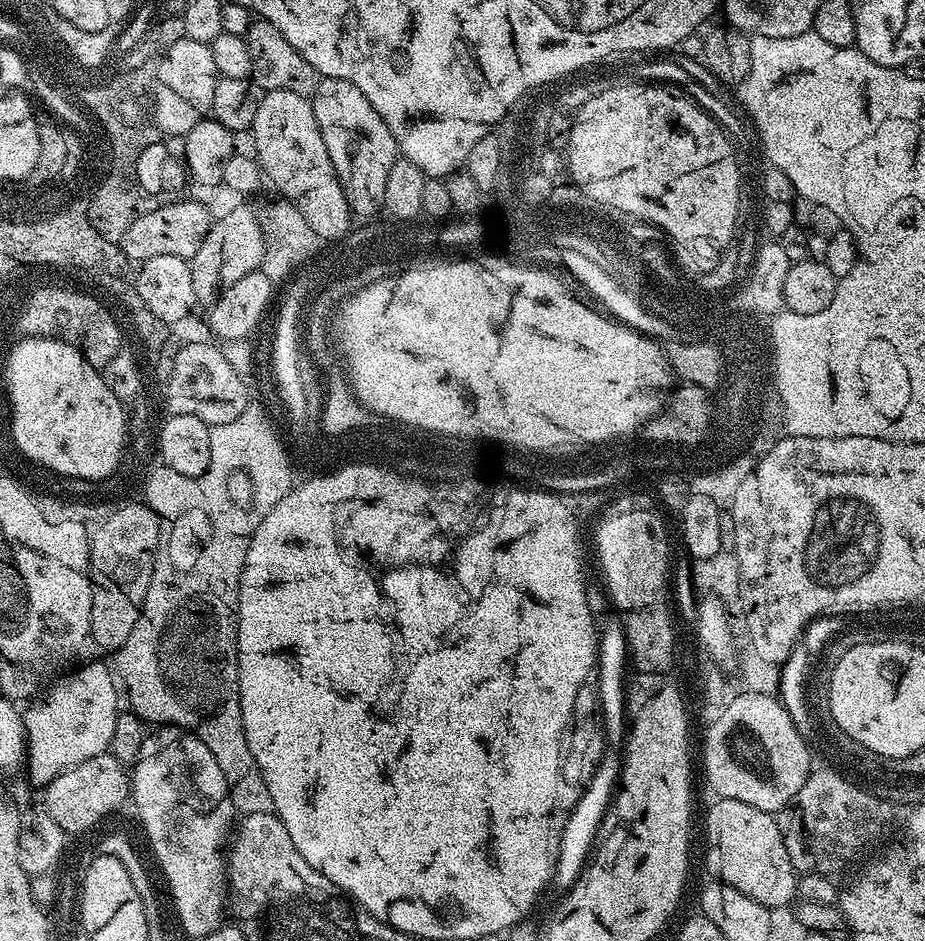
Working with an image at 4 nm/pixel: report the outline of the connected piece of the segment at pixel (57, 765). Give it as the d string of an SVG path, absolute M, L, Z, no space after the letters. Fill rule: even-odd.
M84 664L75 668L61 675L39 698L33 699L27 705L28 712L26 708L23 713L26 773L39 786L48 785L58 774L90 758L105 755L111 746L116 717L122 711L121 697L120 700L116 697L118 680L109 665L107 668L104 664Z

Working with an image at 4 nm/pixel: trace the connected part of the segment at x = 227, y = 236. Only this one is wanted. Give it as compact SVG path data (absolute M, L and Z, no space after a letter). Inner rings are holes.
M237 203L230 214L213 223L206 238L202 238L202 246L198 246L198 254L191 258L190 278L197 305L212 305L238 278L246 278L246 274L257 271L264 263L264 231L260 229L259 215L244 204L247 203Z

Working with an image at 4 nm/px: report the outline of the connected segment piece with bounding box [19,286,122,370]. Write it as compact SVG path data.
M53 286L40 288L28 300L24 313L20 316L20 336L24 338L52 338L65 340L74 346L90 362L90 366L103 370L106 362L122 351L122 345L116 335L117 324L109 315L105 315L99 304L92 303L84 296L59 292Z

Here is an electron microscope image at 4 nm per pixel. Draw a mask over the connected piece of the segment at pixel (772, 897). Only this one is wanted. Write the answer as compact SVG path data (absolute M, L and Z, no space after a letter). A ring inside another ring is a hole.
M723 798L715 802L708 812L708 872L712 875L709 877L742 890L742 894L767 908L779 910L791 905L797 899L798 873L790 862L790 854L786 854L786 842L782 842L776 816L746 806L746 802Z

